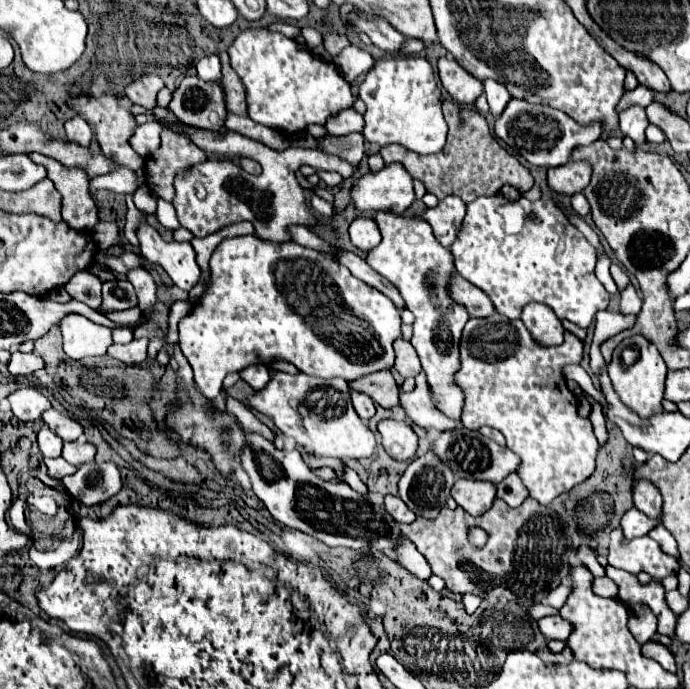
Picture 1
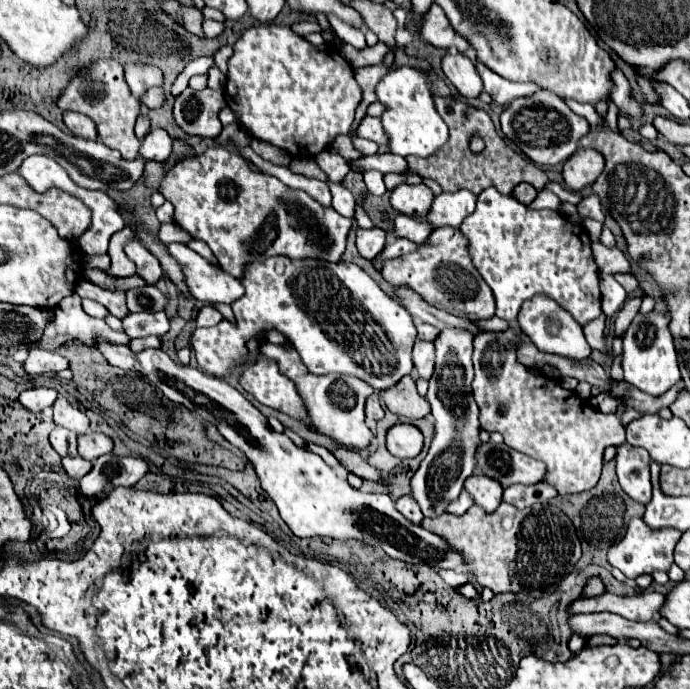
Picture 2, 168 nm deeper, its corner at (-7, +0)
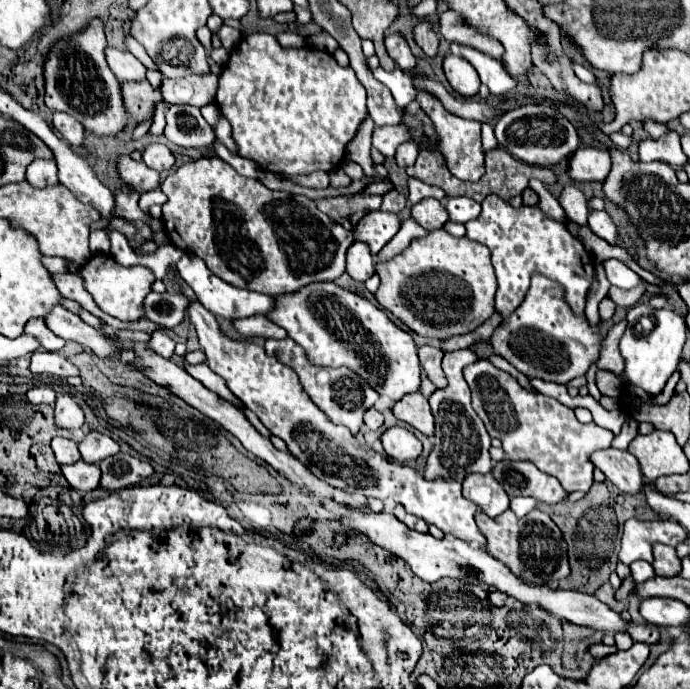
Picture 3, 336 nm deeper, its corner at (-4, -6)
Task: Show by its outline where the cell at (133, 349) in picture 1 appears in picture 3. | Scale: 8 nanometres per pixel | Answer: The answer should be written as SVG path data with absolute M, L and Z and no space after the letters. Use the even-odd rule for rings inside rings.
M155 331L155 333L151 333L151 339L147 341L147 347L149 349L153 349L157 355L161 355L161 357L171 357L173 355L173 349L175 349L175 341L171 339L171 337L167 337L165 333L159 333L159 331Z

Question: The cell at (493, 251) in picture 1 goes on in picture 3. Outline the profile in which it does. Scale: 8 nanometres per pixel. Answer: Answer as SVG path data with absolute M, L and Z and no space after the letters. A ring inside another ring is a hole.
M487 195L481 205L481 215L465 223L465 237L487 245L491 251L491 263L495 267L499 283L495 293L495 311L503 319L507 319L507 315L511 315L517 309L517 305L525 299L527 289L531 285L531 275L539 273L559 283L563 287L571 311L583 317L595 271L595 259L583 247L583 243L577 237L569 235L565 225L559 225L553 219L545 217L537 207L525 205L523 209L513 209L507 201L499 199L497 195Z

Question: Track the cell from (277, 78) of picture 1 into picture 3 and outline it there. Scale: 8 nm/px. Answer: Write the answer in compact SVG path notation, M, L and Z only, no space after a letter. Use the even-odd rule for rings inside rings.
M251 33L241 39L219 75L219 89L215 95L223 117L233 127L239 155L253 159L265 171L273 171L281 177L307 175L317 169L337 169L345 157L347 143L355 137L367 115L365 99L365 87L355 77L355 71L351 67L341 67L331 53L315 47L287 49L269 33Z

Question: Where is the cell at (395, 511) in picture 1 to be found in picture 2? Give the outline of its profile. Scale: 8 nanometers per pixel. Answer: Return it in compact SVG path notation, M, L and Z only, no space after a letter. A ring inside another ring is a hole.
M410 495L400 497L400 499L396 501L396 509L398 509L398 511L400 511L408 521L412 521L414 525L420 525L420 523L422 523L422 519L424 519L424 515L422 515L422 511L420 511L418 503L416 503Z

